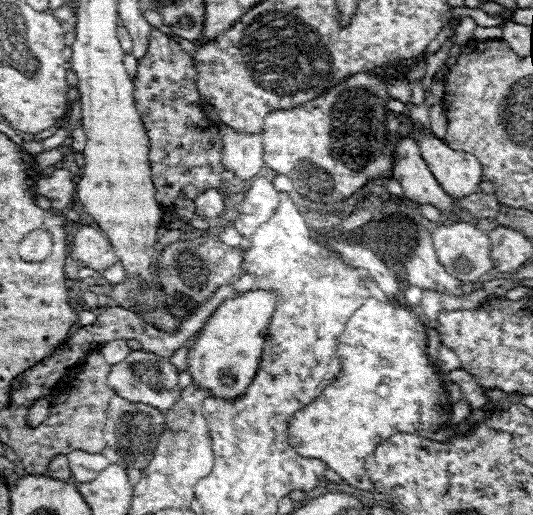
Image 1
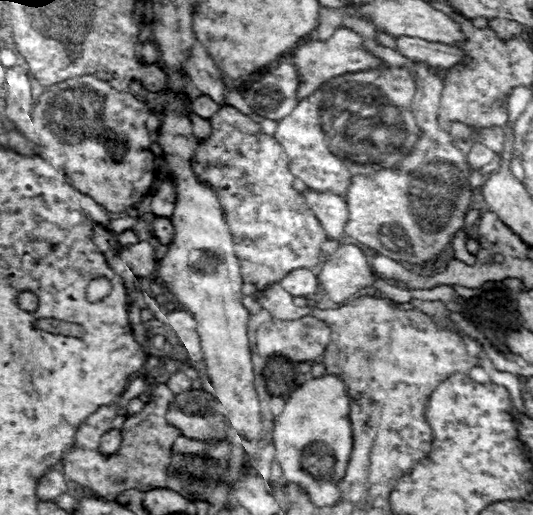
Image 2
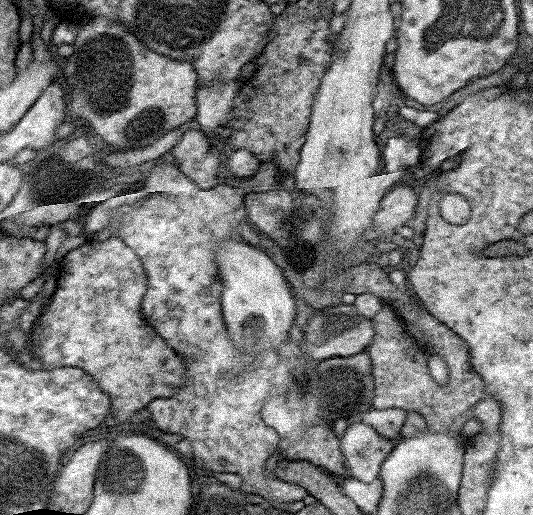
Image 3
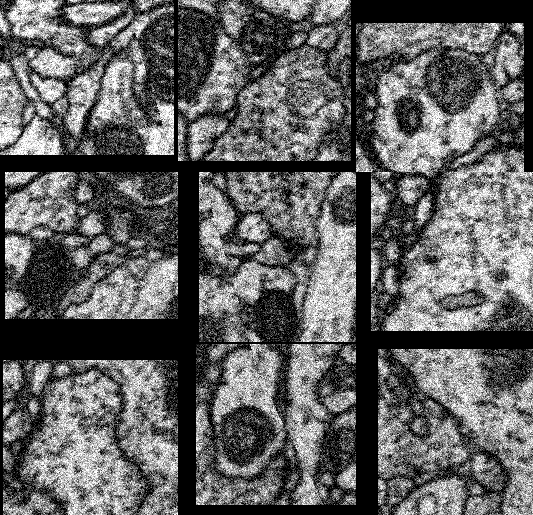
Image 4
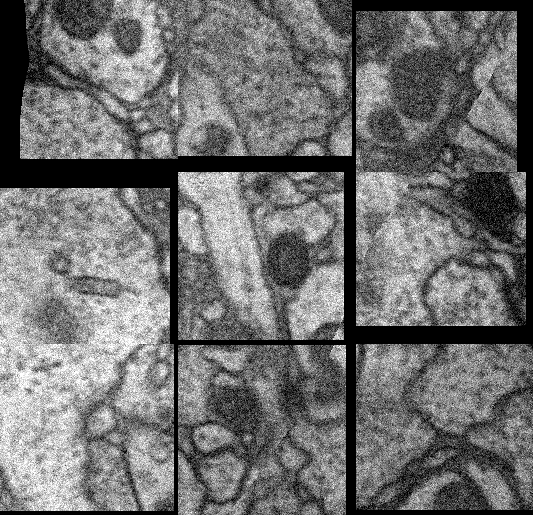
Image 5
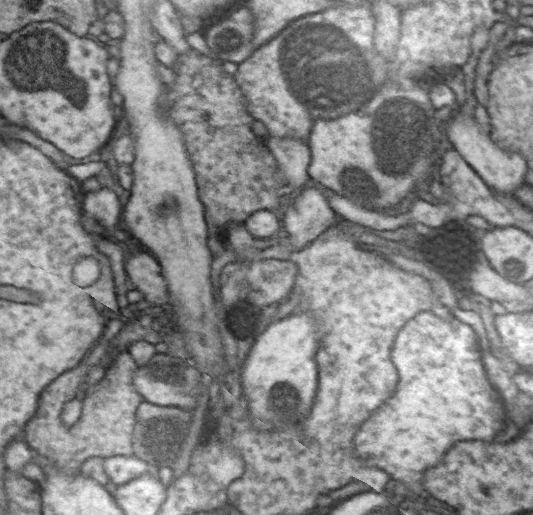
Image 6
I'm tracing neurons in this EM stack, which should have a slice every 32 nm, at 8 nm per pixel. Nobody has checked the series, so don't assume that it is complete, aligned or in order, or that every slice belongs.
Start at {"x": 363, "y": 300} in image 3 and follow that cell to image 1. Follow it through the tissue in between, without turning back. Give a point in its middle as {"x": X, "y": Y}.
{"x": 114, "y": 351}

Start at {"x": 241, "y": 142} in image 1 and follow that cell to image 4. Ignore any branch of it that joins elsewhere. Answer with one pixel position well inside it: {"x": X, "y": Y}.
{"x": 201, "y": 137}

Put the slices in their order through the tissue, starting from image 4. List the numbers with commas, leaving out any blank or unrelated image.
4, 5, 2, 6, 3, 1

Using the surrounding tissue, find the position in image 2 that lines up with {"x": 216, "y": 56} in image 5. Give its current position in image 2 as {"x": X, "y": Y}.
{"x": 216, "y": 178}

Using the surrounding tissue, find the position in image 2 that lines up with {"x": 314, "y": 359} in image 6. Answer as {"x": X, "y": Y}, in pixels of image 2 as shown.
{"x": 348, "y": 417}

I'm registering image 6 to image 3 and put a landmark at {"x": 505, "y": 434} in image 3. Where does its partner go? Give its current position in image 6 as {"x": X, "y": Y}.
{"x": 1, "y": 479}

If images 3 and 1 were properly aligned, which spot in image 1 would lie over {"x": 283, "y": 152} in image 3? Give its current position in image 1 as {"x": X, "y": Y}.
{"x": 172, "y": 191}

